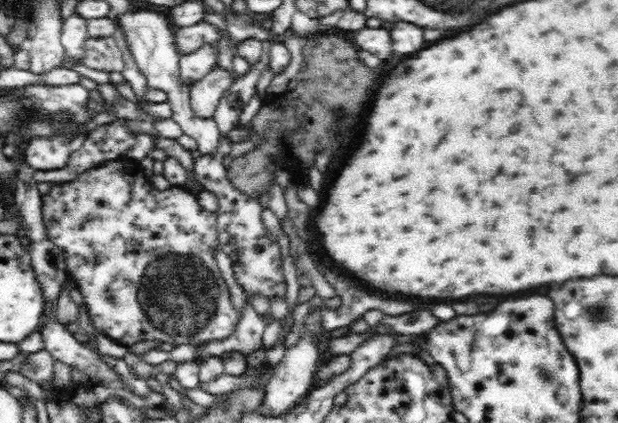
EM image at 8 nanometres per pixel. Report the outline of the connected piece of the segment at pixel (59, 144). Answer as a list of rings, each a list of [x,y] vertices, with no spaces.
[[[32,139],[30,145],[23,151],[26,155],[26,164],[34,170],[50,171],[66,167],[68,157],[76,146],[71,139]]]

